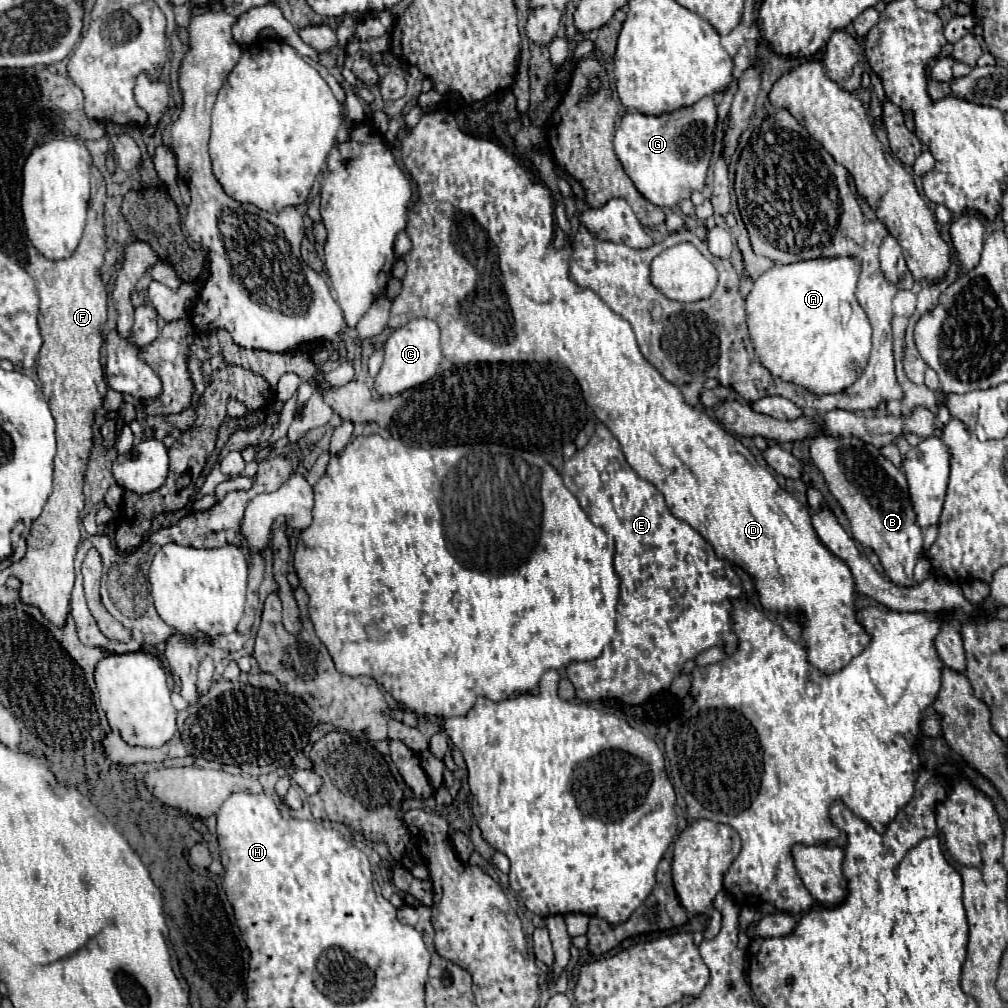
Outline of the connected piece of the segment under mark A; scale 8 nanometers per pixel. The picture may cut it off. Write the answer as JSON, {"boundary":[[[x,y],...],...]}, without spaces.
{"boundary":[[[838,256],[776,264],[754,282],[754,288],[746,298],[746,322],[756,356],[772,376],[804,386],[814,394],[834,394],[854,384],[854,380],[864,372],[872,346],[872,328],[856,298],[858,278],[860,262],[852,256]]]}

